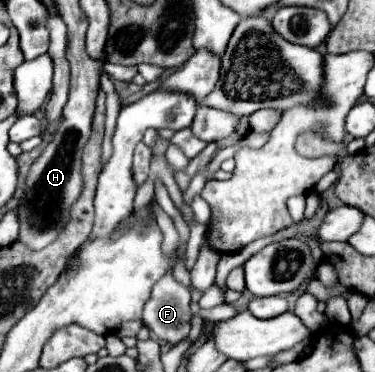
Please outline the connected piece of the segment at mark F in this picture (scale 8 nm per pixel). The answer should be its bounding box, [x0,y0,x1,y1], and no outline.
[142,274,190,344]

